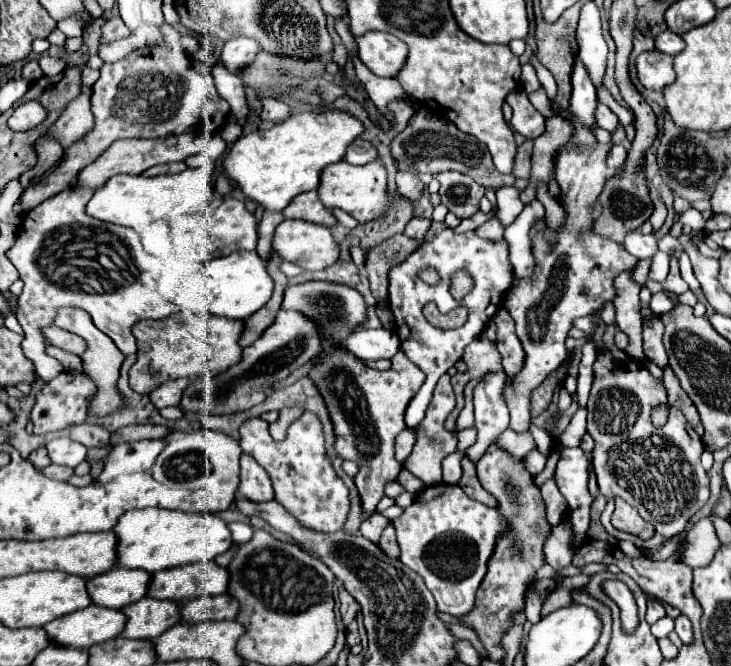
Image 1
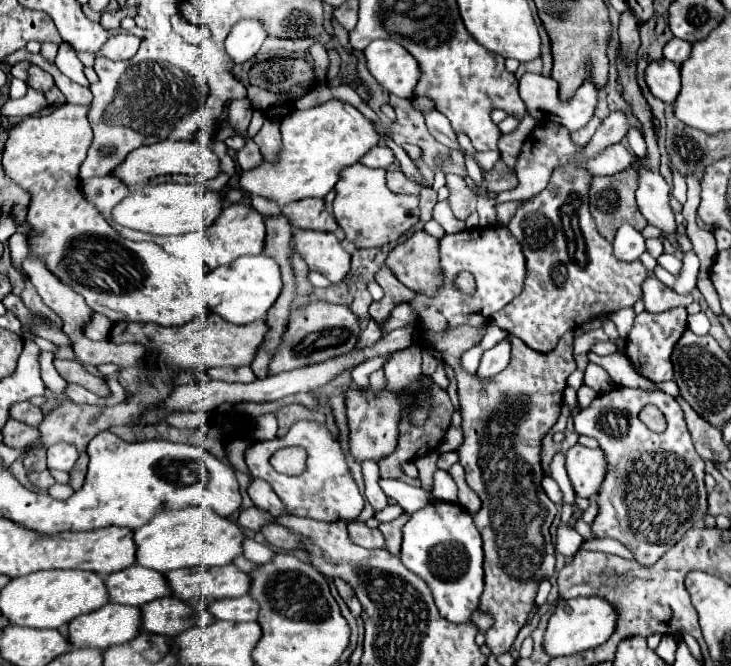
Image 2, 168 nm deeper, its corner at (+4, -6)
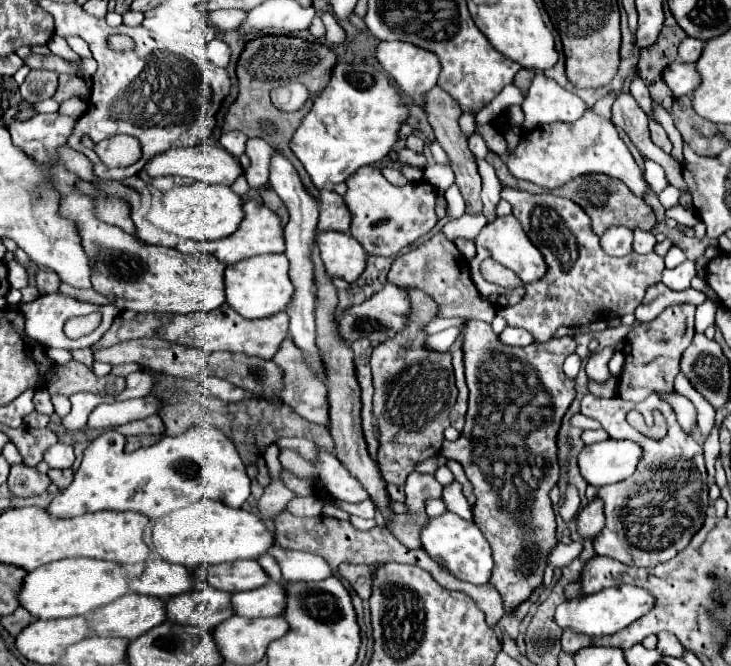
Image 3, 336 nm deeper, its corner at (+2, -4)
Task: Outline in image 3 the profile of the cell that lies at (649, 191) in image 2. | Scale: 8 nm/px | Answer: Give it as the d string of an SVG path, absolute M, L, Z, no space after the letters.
M587 110L583 118L573 124L553 122L525 132L517 148L507 156L507 166L515 178L533 182L547 190L559 188L577 176L599 172L623 180L639 198L647 198L647 194L651 192L643 170L633 160L625 142L619 138L617 128L607 118L601 118L591 110Z

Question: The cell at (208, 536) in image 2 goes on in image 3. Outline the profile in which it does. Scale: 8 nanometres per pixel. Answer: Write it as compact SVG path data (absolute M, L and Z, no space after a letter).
M199 500L187 508L165 514L153 520L151 540L155 552L171 562L187 568L197 568L203 564L221 564L235 560L253 560L265 554L271 546L273 536L265 528L259 514L245 512L241 508L229 508L217 500Z

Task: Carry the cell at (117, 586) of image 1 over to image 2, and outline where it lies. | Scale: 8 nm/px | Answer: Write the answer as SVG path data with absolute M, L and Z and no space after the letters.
M133 564L125 570L113 572L105 580L109 588L111 602L129 604L129 606L143 606L163 594L171 594L165 574L157 570L149 570L141 564Z

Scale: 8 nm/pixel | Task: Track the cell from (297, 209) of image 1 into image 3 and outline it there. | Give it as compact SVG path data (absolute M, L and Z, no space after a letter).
M333 190L319 192L319 230L337 230L337 232L349 232L351 216L349 210L339 194Z

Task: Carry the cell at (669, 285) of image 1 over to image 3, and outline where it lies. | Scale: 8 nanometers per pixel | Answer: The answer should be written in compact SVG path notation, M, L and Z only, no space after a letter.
M659 282L659 284L647 288L643 302L635 310L635 318L637 318L637 322L649 322L649 320L657 318L667 306L677 306L677 304L699 306L705 302L705 298L707 296L703 292L697 292L693 288L687 288L685 292L675 292Z

